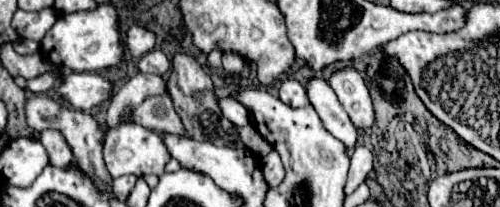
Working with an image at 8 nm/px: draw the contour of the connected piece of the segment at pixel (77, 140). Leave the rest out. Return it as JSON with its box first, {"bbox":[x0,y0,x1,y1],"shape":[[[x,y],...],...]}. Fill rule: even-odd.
{"bbox":[25,95,111,191],"shape":[[[31,95],[25,103],[25,113],[27,113],[27,123],[29,127],[37,129],[37,131],[45,131],[45,129],[55,129],[59,131],[67,145],[71,147],[75,161],[79,163],[81,171],[91,179],[93,187],[97,191],[109,191],[111,189],[111,175],[105,169],[103,163],[103,153],[101,153],[101,131],[99,125],[95,121],[95,117],[83,113],[83,111],[75,111],[75,109],[67,109],[63,105],[59,105],[57,101],[45,97],[45,95]]]}

